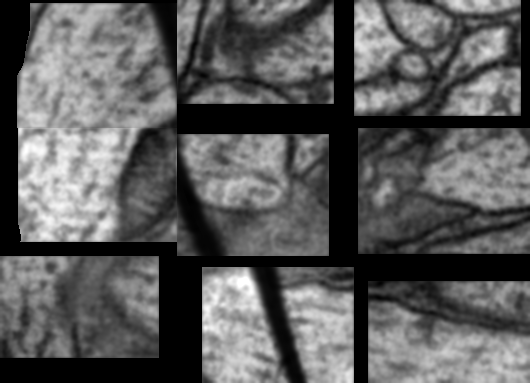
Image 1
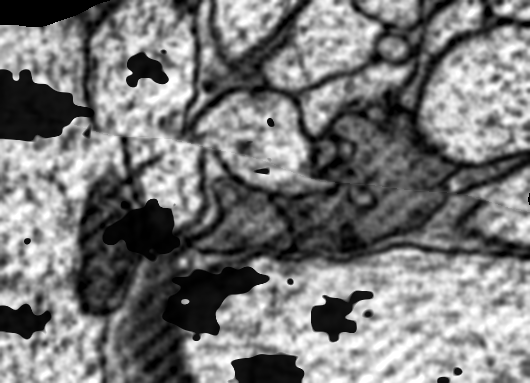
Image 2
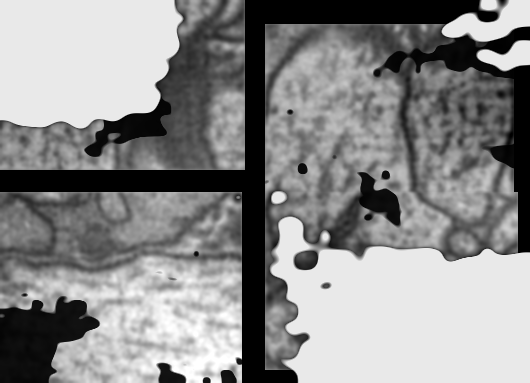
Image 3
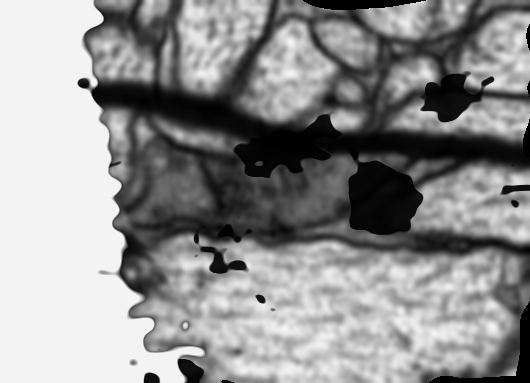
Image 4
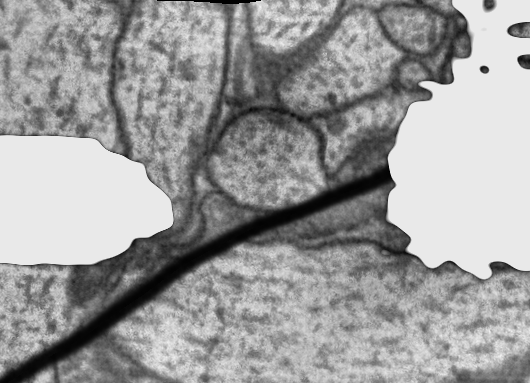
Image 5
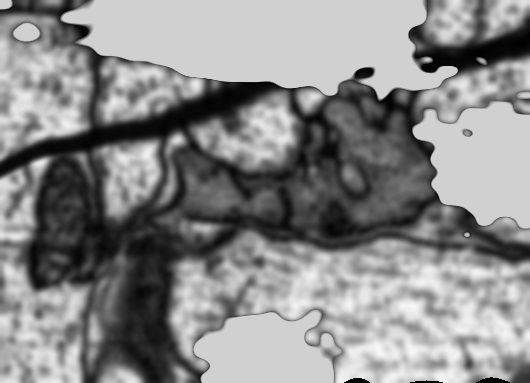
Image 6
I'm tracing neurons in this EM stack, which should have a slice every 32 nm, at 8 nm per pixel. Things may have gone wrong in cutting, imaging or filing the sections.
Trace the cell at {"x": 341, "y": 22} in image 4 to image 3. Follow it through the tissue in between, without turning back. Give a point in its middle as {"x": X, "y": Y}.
{"x": 465, "y": 199}

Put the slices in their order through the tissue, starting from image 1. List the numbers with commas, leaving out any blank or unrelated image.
1, 5, 4, 2, 6, 3

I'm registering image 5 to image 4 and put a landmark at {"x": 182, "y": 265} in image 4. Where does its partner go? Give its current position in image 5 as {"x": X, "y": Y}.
{"x": 216, "y": 264}

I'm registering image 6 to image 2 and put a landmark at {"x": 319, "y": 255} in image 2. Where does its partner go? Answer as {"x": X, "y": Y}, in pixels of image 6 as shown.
{"x": 306, "y": 235}

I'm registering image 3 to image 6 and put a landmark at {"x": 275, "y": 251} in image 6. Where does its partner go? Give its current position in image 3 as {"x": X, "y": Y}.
{"x": 37, "y": 276}

